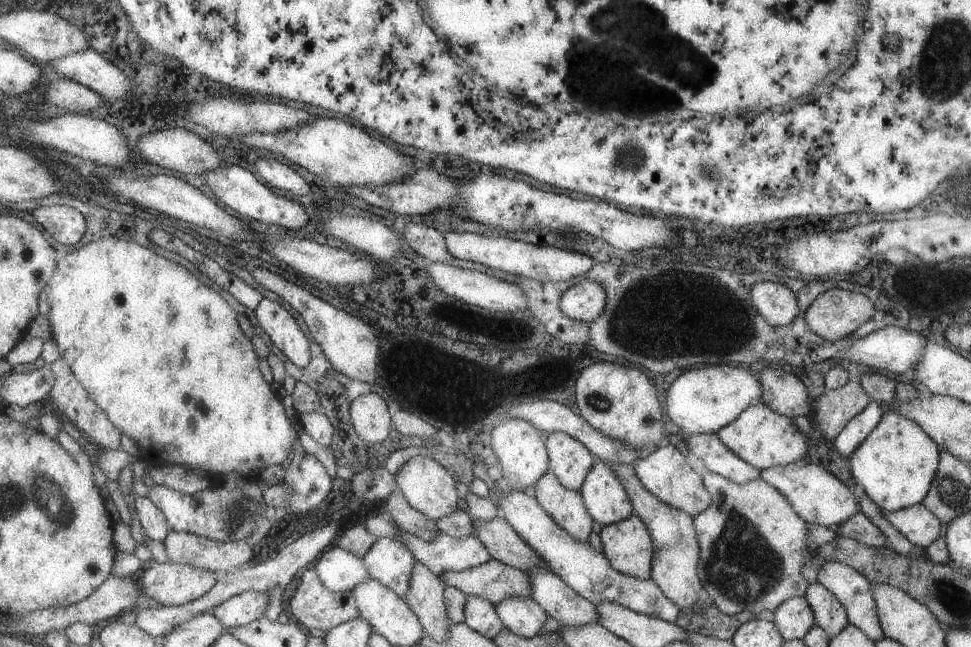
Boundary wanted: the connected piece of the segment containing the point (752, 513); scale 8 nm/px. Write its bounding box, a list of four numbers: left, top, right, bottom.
[692,471,814,615]

